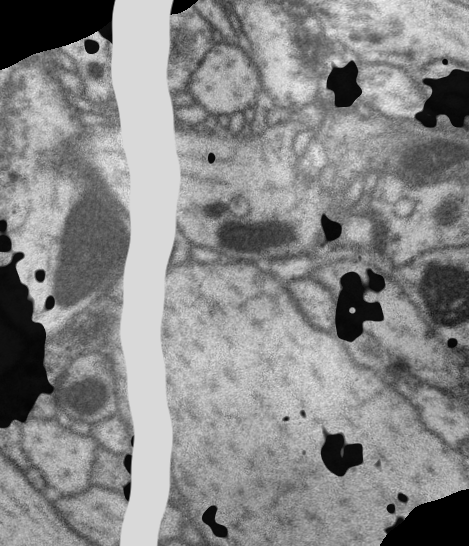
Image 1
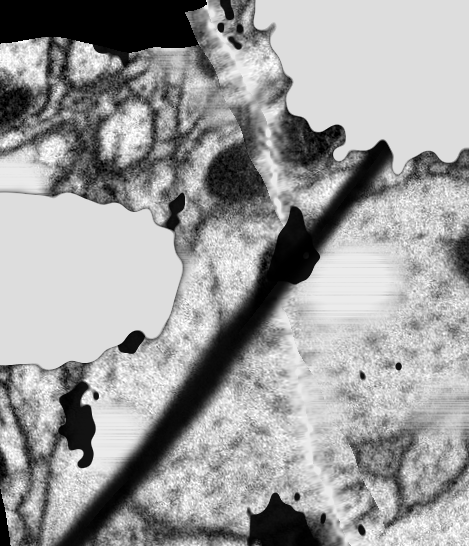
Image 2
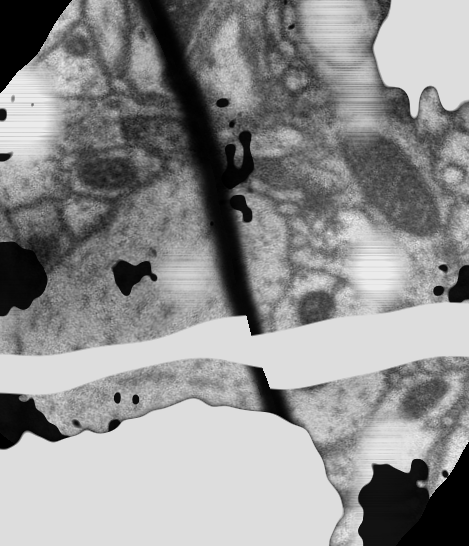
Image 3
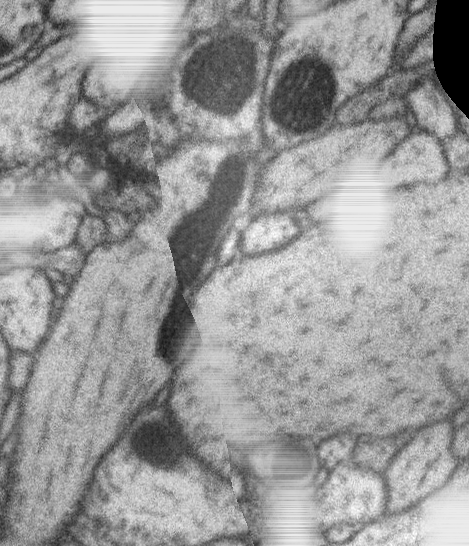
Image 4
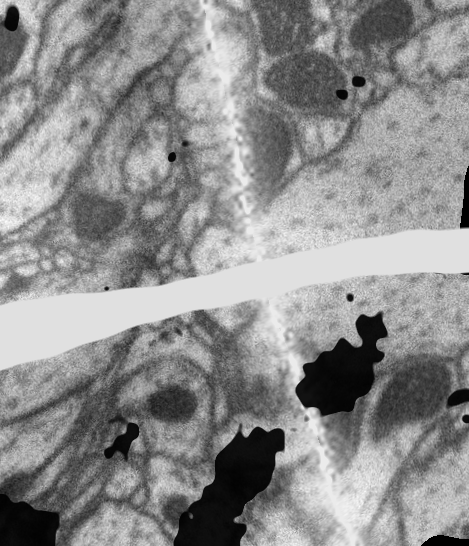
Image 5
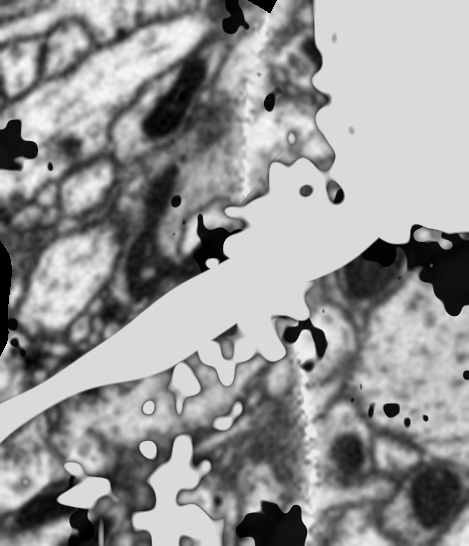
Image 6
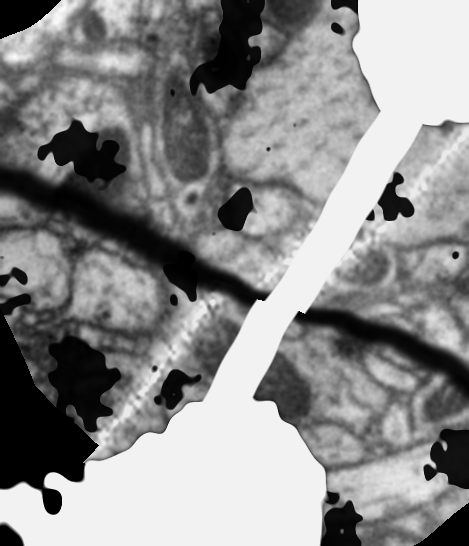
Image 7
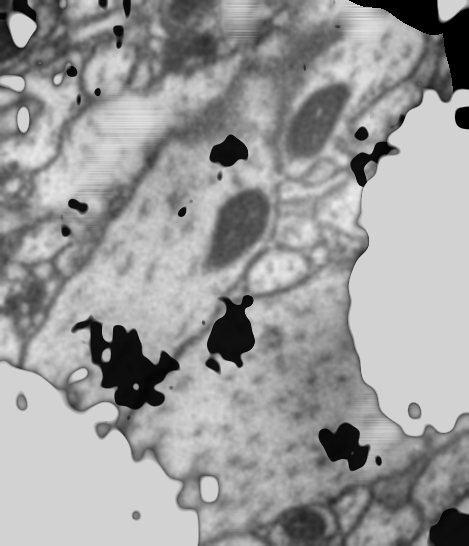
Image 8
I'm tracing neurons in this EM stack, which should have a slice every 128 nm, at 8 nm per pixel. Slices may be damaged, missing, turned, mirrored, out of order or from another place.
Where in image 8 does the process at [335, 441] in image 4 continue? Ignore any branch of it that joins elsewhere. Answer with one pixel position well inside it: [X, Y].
[350, 507]

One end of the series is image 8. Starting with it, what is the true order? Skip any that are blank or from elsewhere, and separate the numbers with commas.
8, 2, 4, 1, 3, 7, 6, 5

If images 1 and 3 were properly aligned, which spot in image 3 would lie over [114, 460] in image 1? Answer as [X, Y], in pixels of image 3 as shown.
[46, 231]

